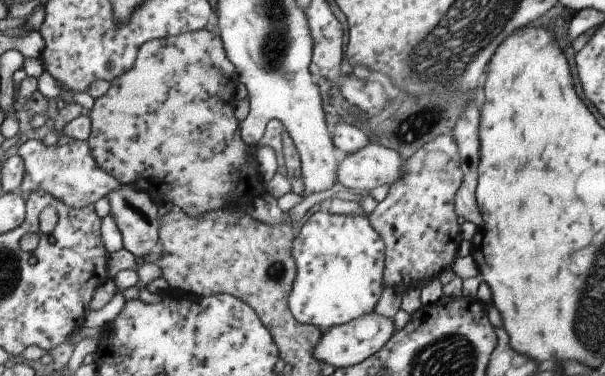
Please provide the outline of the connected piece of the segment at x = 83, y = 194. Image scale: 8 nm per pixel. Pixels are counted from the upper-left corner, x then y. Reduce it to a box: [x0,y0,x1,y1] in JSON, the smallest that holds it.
[17,140,121,208]

